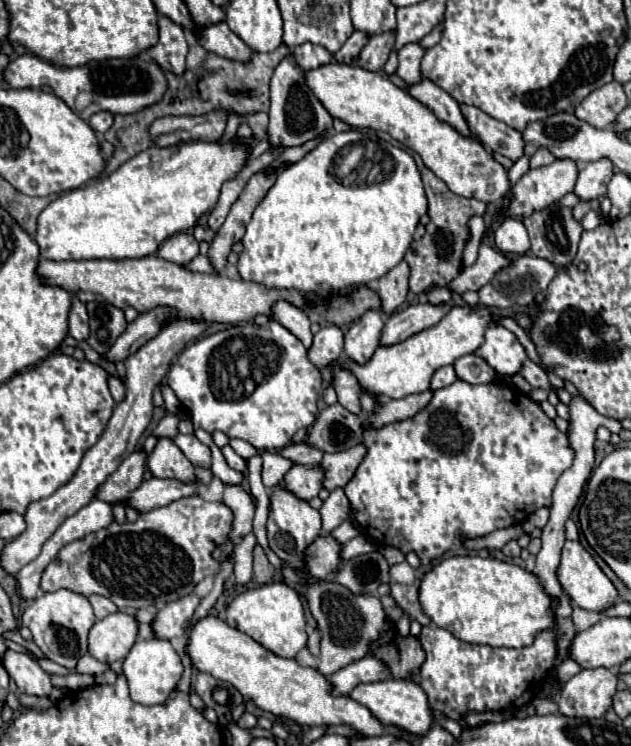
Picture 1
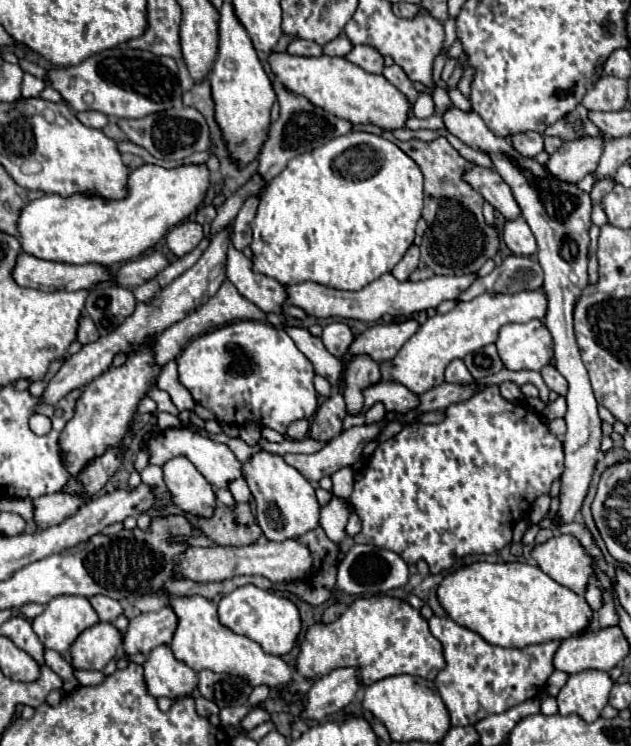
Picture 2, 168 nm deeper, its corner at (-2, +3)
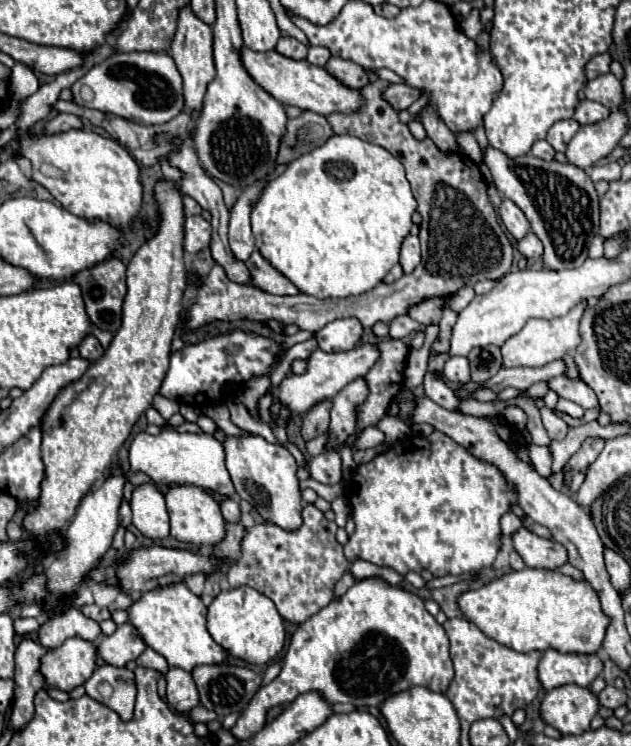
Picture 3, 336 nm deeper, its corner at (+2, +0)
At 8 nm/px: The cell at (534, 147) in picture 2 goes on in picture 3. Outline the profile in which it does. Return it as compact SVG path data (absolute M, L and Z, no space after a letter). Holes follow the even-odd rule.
M538 140L532 148L530 148L530 154L536 156L536 158L542 158L542 160L552 160L554 158L554 150L552 146L546 142L546 140Z

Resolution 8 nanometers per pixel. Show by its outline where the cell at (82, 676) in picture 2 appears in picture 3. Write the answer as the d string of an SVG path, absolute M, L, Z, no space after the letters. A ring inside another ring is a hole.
M100 666L92 678L84 684L86 694L92 696L94 700L106 704L118 716L126 722L132 718L134 710L134 700L136 700L136 684L134 684L134 674L126 668L116 668L116 666Z

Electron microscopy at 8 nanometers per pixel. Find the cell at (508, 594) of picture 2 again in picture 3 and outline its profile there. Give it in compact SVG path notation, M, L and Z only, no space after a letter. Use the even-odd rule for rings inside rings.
M524 568L518 572L508 572L500 578L490 580L488 584L466 590L458 596L458 608L460 612L476 624L488 638L496 640L502 646L508 646L516 652L532 652L532 650L548 650L556 648L560 652L576 652L576 654L592 654L598 652L604 640L604 630L608 626L608 618L600 610L600 600L592 586L582 580L576 582L570 576L564 576L560 572L552 570L536 570L536 568Z

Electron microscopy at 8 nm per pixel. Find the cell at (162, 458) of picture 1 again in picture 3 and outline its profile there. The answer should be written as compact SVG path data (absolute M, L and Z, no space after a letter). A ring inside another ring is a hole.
M170 484L166 492L166 506L170 514L170 536L182 542L190 542L196 546L216 544L224 538L224 518L218 502L198 486L186 484Z

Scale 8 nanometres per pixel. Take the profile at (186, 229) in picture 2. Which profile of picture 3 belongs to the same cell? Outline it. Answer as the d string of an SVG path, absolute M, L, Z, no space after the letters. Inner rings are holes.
M202 216L186 218L184 222L184 250L186 252L200 252L210 242L210 222L206 222Z

